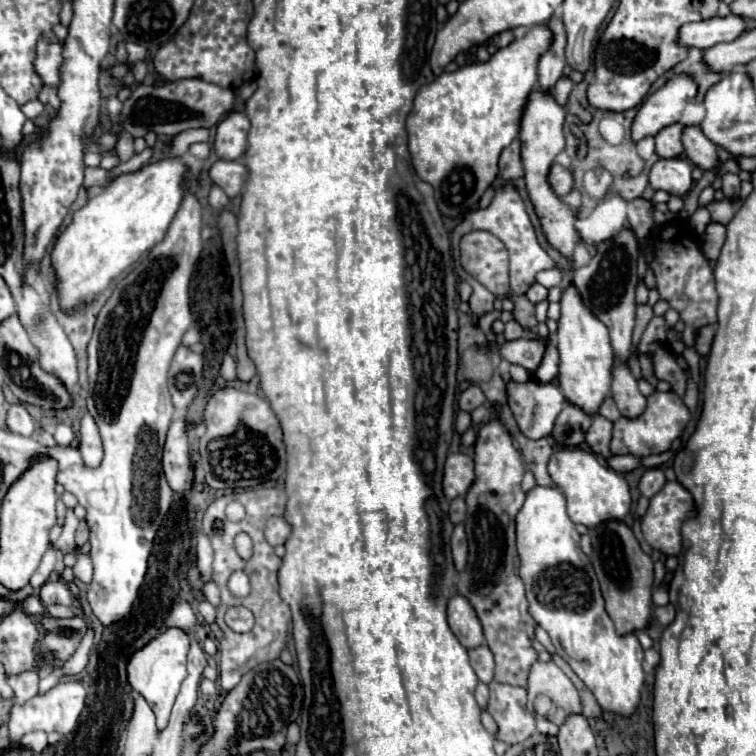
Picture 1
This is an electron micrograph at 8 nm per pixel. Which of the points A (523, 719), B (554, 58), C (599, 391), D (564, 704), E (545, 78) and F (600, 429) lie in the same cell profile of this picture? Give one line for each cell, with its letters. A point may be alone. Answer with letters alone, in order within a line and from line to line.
A
B E
C
D
F

